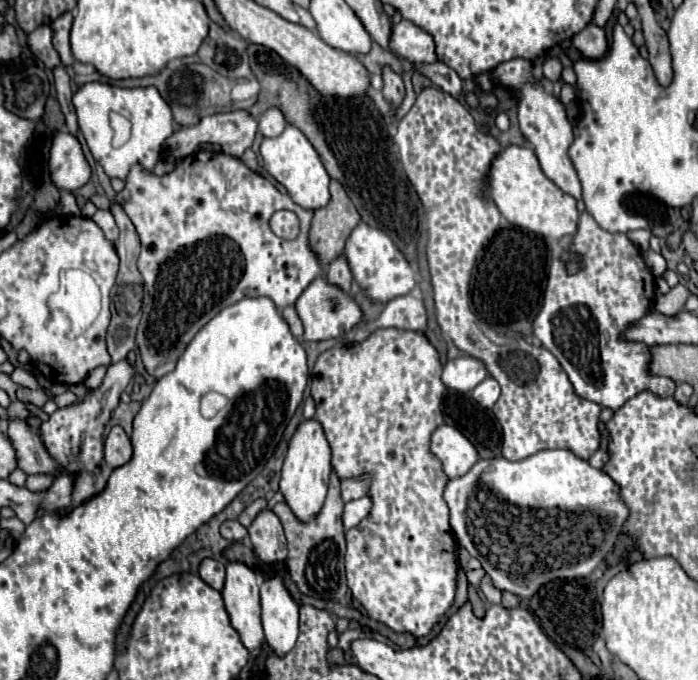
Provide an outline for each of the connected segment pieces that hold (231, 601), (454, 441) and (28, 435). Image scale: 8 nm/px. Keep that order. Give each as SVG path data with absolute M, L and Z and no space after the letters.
M230 561L226 565L222 597L234 629L240 633L240 639L250 651L252 659L256 659L264 643L264 631L260 623L258 575L248 565L240 561Z
M440 425L432 433L432 453L440 459L450 479L466 475L466 471L478 461L474 445L452 425Z
M12 419L8 429L8 439L16 451L16 463L18 469L22 469L26 475L56 475L56 463L46 455L46 449L42 447L40 435L32 433L26 421Z

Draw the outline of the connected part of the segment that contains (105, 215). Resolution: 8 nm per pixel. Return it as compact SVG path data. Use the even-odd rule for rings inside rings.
M96 211L94 217L92 217L92 221L104 231L104 235L106 235L108 241L112 241L112 243L118 241L118 227L116 227L114 217L112 217L110 211Z

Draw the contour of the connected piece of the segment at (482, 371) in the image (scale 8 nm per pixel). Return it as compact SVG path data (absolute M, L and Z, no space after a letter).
M470 355L446 361L444 371L442 371L444 385L454 391L460 391L460 393L472 391L486 377L488 377L488 371L486 371L484 363Z

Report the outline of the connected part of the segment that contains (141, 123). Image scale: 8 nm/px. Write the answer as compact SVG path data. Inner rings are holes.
M86 83L86 85L78 87L76 93L72 95L72 105L76 109L78 125L88 143L88 149L94 155L94 159L104 167L108 177L126 179L126 175L134 163L142 163L148 171L152 171L156 161L160 159L162 143L174 131L172 129L172 123L174 123L172 111L170 111L168 103L160 97L156 87L122 89L122 87L114 87L108 83ZM110 111L116 111L132 121L132 137L128 143L124 143L120 147L112 145L114 131L112 131L110 119L108 119Z

